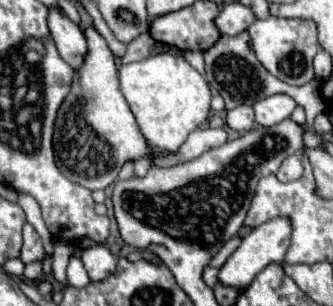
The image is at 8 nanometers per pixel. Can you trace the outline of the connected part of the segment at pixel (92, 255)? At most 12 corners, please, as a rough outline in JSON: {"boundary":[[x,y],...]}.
{"boundary":[[104,244],[82,252],[92,282],[116,270],[116,256]]}

